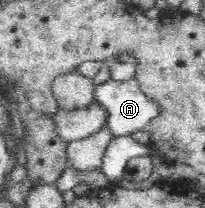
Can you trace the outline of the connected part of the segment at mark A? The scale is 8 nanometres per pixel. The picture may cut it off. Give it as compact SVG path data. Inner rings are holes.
M109 79L93 90L95 101L107 111L106 127L114 137L145 130L159 116L159 103L141 91L137 80Z

